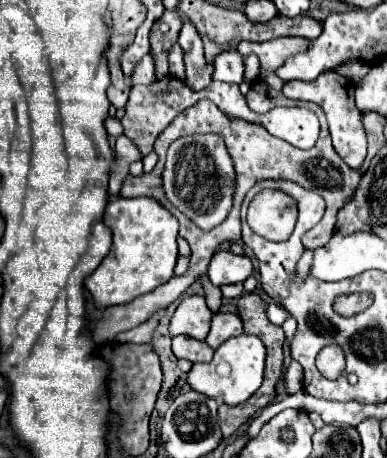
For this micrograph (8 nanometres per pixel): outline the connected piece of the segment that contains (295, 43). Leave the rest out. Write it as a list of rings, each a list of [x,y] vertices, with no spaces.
[[[281,37],[281,39],[267,41],[267,43],[244,40],[240,42],[237,49],[244,56],[255,53],[261,61],[261,69],[277,71],[285,63],[287,57],[303,53],[305,47],[309,47],[309,41],[303,37]]]

